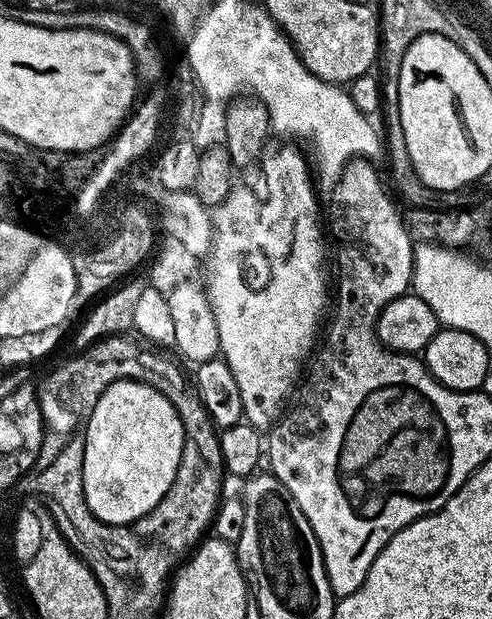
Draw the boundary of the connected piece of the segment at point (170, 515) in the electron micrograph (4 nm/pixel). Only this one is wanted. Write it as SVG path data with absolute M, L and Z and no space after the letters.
M184 440L177 475L174 476L171 489L164 495L167 501L162 498L161 503L153 507L153 511L149 511L139 521L134 522L134 531L144 539L154 539L172 554L194 548L205 535L203 533L217 507L219 499L217 476L216 470L205 463L196 444Z

